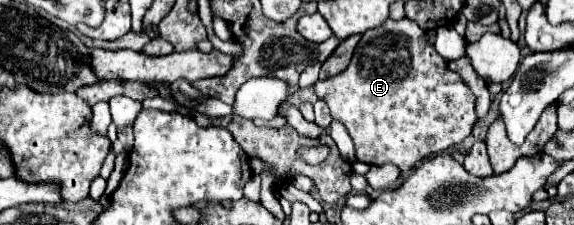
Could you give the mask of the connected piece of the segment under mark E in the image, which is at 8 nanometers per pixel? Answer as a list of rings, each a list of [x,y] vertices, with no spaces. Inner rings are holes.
[[[388,18],[382,26],[364,32],[350,66],[338,76],[318,80],[314,92],[330,108],[332,120],[346,126],[360,162],[392,162],[402,174],[422,158],[460,144],[478,122],[470,88],[428,44],[426,32],[408,18]]]

